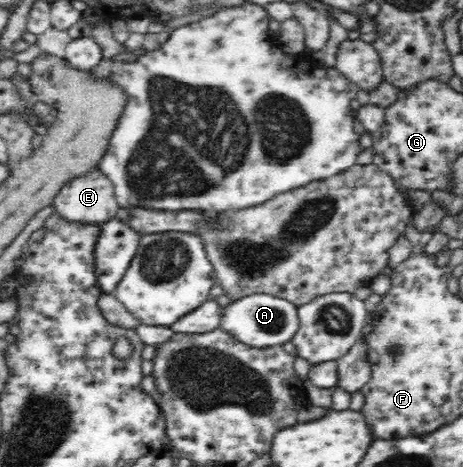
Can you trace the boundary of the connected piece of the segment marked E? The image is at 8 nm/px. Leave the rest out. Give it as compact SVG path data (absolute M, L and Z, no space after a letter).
M95 168L62 185L52 204L62 218L93 225L114 219L118 206L111 182Z

